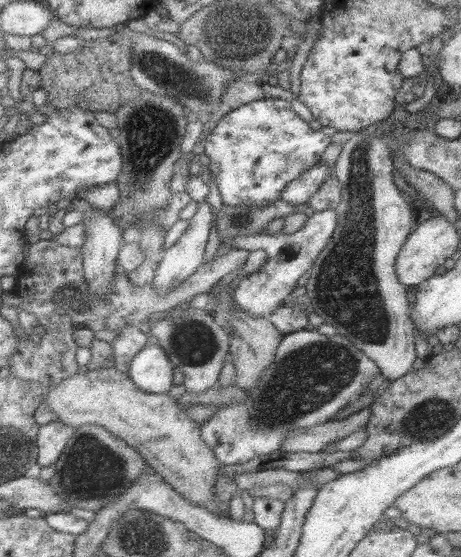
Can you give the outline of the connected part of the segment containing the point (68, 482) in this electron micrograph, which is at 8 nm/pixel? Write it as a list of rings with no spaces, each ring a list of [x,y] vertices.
[[[99,424],[80,426],[54,465],[57,472],[49,482],[55,492],[61,494],[67,504],[95,513],[109,502],[123,496],[125,490],[133,488],[138,479],[152,470],[152,466],[136,448],[129,446],[123,438],[115,436],[107,427]]]

